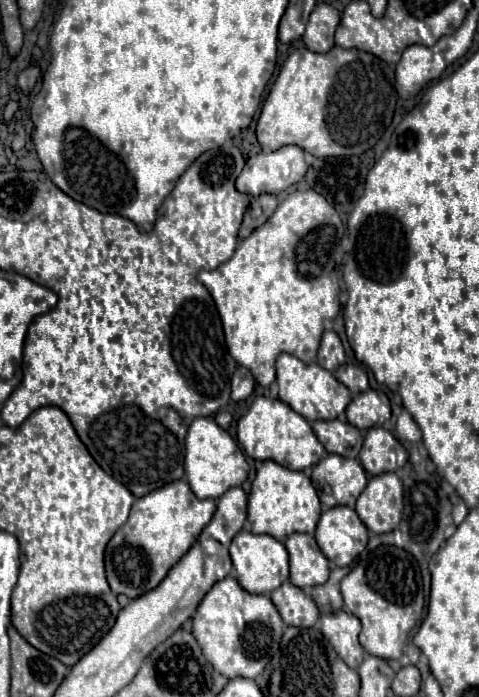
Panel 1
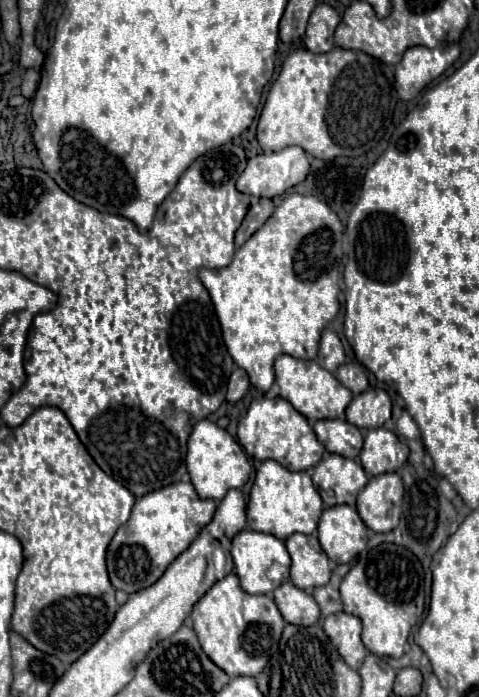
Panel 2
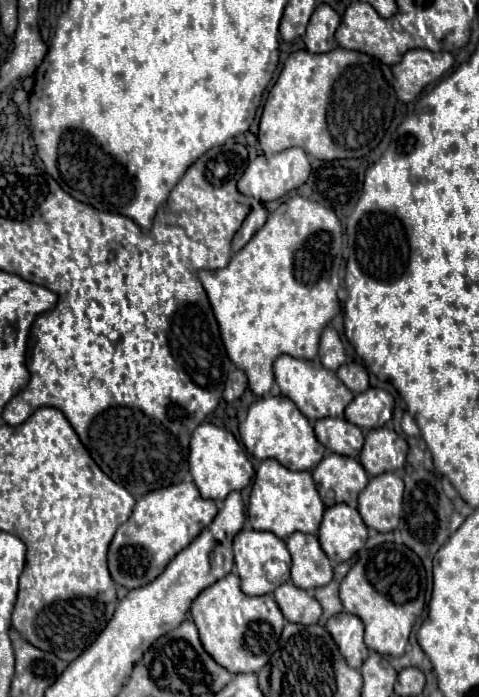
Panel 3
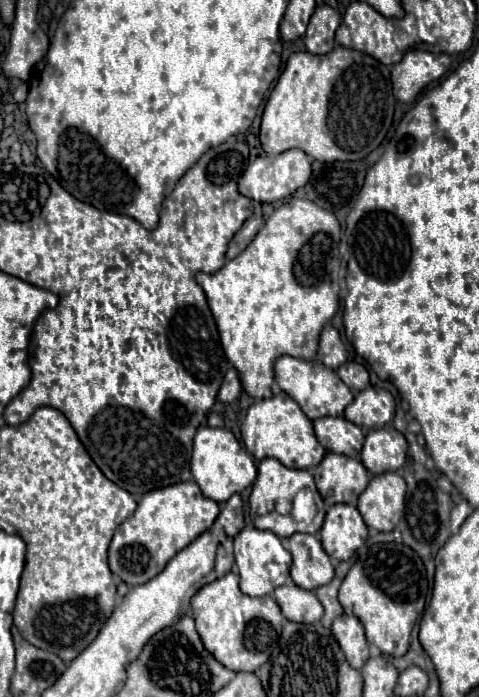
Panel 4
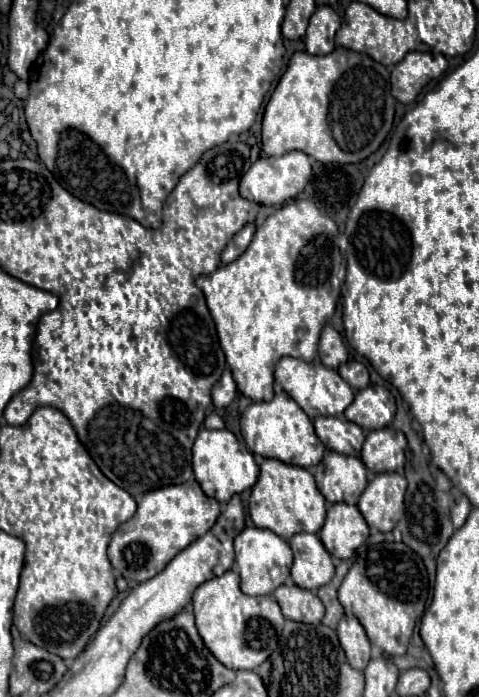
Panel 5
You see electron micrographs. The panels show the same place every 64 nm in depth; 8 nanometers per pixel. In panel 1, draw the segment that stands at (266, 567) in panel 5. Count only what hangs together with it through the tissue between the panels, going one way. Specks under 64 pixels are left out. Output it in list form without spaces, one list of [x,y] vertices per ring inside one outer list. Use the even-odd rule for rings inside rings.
[[[238,532],[230,546],[232,564],[236,570],[236,578],[246,592],[252,594],[270,594],[282,582],[288,580],[288,552],[280,540],[268,534],[252,534],[252,532]]]

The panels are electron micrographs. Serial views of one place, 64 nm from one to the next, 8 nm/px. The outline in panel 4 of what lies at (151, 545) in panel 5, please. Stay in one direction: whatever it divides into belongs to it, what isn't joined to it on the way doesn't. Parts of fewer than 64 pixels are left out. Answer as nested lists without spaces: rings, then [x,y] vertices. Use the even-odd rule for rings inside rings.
[[[194,480],[146,492],[138,502],[134,518],[130,516],[114,532],[108,548],[110,570],[130,586],[152,580],[164,570],[164,566],[176,552],[186,548],[202,532],[206,532],[214,524],[218,514],[218,502],[206,498]]]

